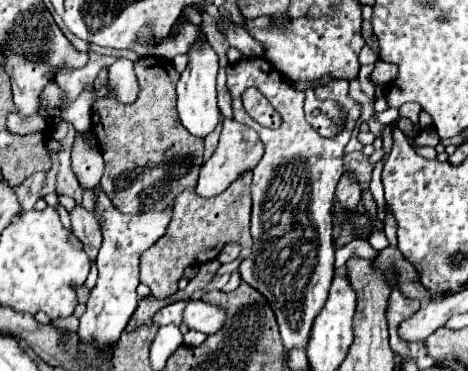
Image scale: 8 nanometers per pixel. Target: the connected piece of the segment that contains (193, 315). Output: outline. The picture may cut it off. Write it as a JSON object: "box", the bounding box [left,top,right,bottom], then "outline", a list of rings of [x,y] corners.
{"box":[183,301,225,335],"outline":[[[189,301],[183,311],[183,323],[207,335],[217,333],[225,323],[225,311],[203,301]]]}

